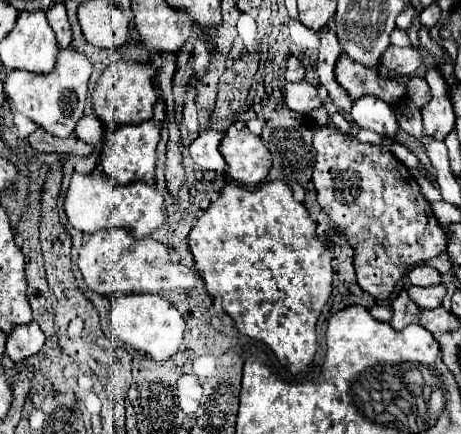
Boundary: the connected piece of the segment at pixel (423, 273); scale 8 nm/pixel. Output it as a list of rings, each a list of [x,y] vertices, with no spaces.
[[[419,265],[419,267],[413,267],[409,271],[409,283],[411,285],[419,285],[419,287],[439,285],[441,283],[441,275],[439,275],[437,269],[433,269],[429,265]]]

